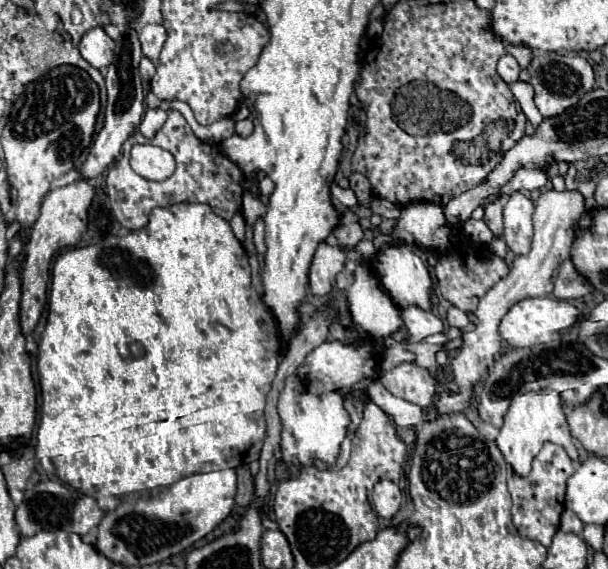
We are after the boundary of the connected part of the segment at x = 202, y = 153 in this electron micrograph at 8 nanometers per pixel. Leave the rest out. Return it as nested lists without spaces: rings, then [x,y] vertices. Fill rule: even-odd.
[[[170,109],[168,111],[168,119],[164,123],[164,127],[156,133],[154,139],[144,139],[140,133],[134,133],[122,147],[122,155],[116,161],[114,169],[110,169],[108,177],[106,177],[106,187],[108,187],[108,197],[112,203],[112,213],[116,217],[116,221],[130,229],[142,229],[148,223],[148,213],[154,207],[168,207],[174,203],[206,203],[214,209],[216,215],[224,217],[226,221],[230,221],[236,213],[240,213],[242,209],[242,171],[220,153],[220,147],[216,145],[216,155],[214,155],[214,145],[200,141],[190,125],[186,123],[186,119],[182,117],[180,111]],[[136,143],[152,143],[158,147],[164,147],[166,151],[170,151],[176,159],[176,171],[172,177],[168,177],[166,181],[146,181],[144,177],[140,177],[138,173],[132,171],[128,157],[130,157],[130,149]]]

